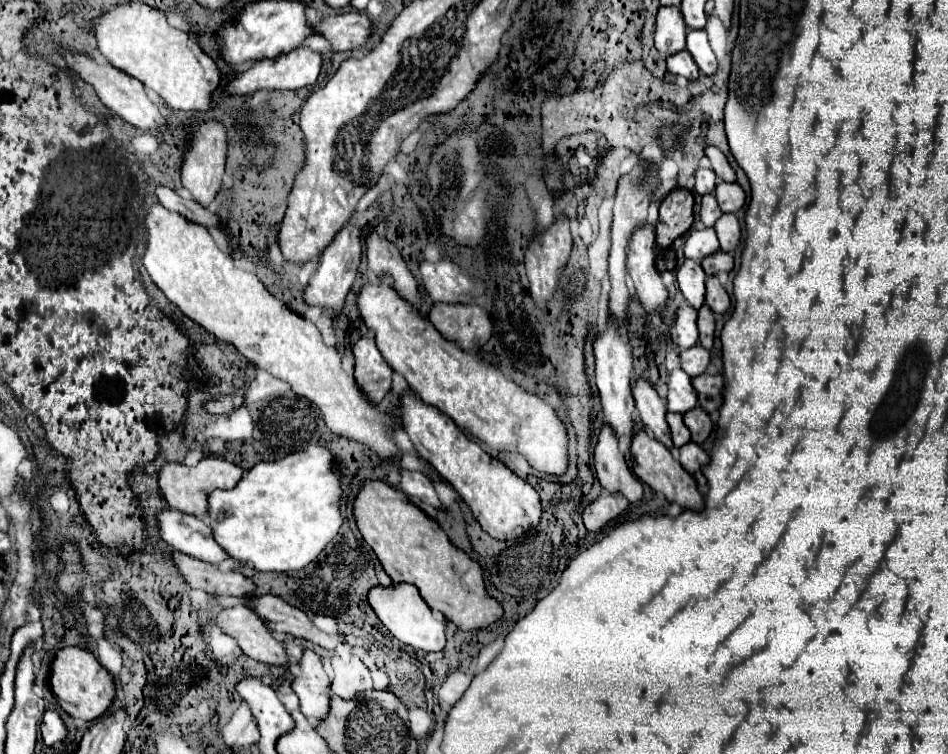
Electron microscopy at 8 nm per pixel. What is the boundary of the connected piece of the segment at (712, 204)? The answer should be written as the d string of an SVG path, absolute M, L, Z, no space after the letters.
M708 193L706 197L702 197L702 209L700 209L700 219L706 227L712 227L716 223L716 219L722 215L716 197L712 193Z

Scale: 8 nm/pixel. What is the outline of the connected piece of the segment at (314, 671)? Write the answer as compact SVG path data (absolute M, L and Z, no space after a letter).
M304 649L300 657L300 675L292 681L292 689L300 699L300 711L310 721L320 721L330 705L330 679L312 649Z

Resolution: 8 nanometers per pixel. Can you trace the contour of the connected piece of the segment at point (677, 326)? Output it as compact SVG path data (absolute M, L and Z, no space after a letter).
M684 305L676 311L676 319L670 327L670 339L680 349L694 347L698 343L698 327L696 327L698 311L690 305Z

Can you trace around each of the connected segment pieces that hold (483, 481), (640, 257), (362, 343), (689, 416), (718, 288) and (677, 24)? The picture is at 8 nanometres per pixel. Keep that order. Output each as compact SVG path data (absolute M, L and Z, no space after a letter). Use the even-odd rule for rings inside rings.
M406 391L400 397L400 419L416 453L458 491L488 535L496 539L514 539L522 531L538 525L542 513L538 493L524 479L514 475L502 461L490 457L480 445L470 441L450 417L420 401L420 397L412 391ZM414 415L418 415L418 431L414 431Z
M646 223L642 229L638 229L638 233L634 233L634 237L630 237L628 249L628 271L636 289L636 297L646 311L662 311L668 299L668 291L654 267L654 239L654 225Z
M366 335L356 341L354 351L354 379L358 379L358 387L366 393L366 399L372 405L378 405L382 397L390 391L392 369L380 355L374 337Z
M694 407L690 411L684 413L684 423L686 427L690 429L690 435L692 435L692 441L694 443L704 443L710 435L710 429L712 429L712 421L708 417L706 411L702 411L700 407Z
M714 275L706 279L706 305L714 313L724 313L730 307L730 297Z
M678 7L658 9L654 45L662 57L674 55L686 47L686 23Z

